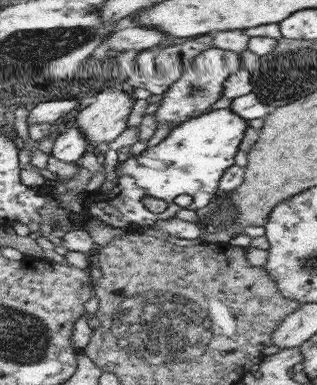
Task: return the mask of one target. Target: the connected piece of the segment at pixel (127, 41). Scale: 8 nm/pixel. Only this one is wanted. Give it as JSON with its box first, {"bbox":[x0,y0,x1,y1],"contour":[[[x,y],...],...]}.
{"bbox":[107,27,168,51],"contour":[[[130,27],[130,29],[122,29],[108,36],[107,45],[109,49],[116,51],[137,51],[147,50],[150,47],[156,47],[160,43],[164,43],[168,39],[168,35],[164,31],[158,31],[156,27]]]}

